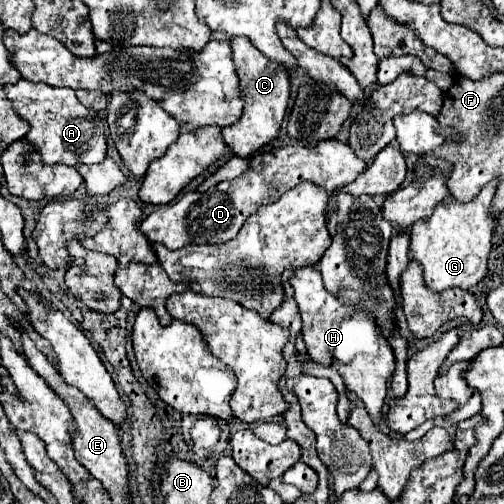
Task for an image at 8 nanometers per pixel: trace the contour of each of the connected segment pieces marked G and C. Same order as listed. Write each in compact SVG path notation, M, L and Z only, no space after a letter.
M498 178L488 182L476 198L470 202L450 202L436 204L436 210L426 222L416 222L410 228L410 256L424 266L426 286L432 290L446 288L472 288L488 272L488 254L492 250L492 236L498 218L490 214L490 204L498 188Z
M214 32L212 36L220 38L220 40L228 40L232 46L232 58L236 64L236 72L238 72L240 88L242 88L242 98L244 98L246 106L244 106L240 120L236 120L232 126L224 128L224 140L238 156L246 158L278 136L284 114L286 114L288 98L290 98L290 76L282 64L270 62L262 52L258 52L250 44L248 38L230 38L222 32Z

